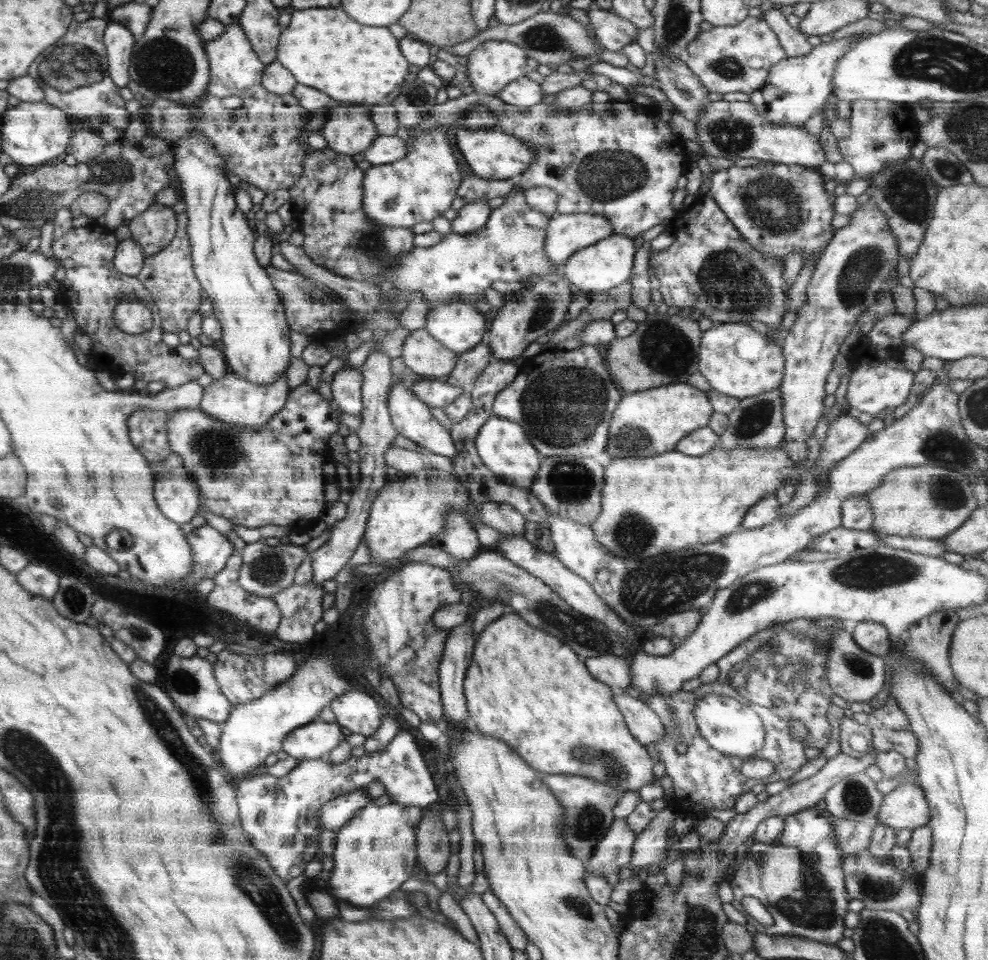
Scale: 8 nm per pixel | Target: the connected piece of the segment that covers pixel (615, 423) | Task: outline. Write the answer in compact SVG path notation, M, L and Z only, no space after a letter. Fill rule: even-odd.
M672 383L640 392L623 393L610 419L606 452L610 458L644 458L670 452L681 438L709 424L713 414L707 394L688 383Z

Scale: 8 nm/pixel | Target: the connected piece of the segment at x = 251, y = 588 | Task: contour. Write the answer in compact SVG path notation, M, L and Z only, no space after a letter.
M264 540L246 543L246 546L244 546L241 551L243 561L240 567L238 584L240 584L246 592L257 594L261 597L273 598L273 596L281 590L292 586L296 568L298 568L302 560L306 558L307 554L308 552L304 550L304 546L281 544L268 546Z

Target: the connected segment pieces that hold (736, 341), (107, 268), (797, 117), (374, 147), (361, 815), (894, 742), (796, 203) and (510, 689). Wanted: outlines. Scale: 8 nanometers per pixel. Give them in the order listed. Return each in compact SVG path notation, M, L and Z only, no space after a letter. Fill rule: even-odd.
M718 323L711 330L703 332L698 371L712 389L725 396L742 400L770 392L781 386L784 369L781 344L761 336L747 323Z
M91 224L73 227L62 237L53 240L52 252L62 267L66 268L66 279L61 282L57 303L72 310L78 329L91 337L90 357L101 370L117 377L130 372L136 380L146 382L160 380L165 383L166 389L197 380L205 372L198 359L185 360L178 355L176 349L162 346L161 316L152 296L142 290L140 280L121 274L113 266L118 244L120 242L113 230L104 228L104 225ZM130 293L141 295L140 303L152 311L154 326L145 333L126 334L115 327L113 311L120 300L118 295Z
M851 35L822 42L804 56L786 57L770 70L765 84L749 94L749 101L754 104L760 117L774 125L803 125L810 117L822 114L827 99L832 95L832 78L836 73L836 62L855 43L854 35Z
M378 135L372 144L369 144L368 148L364 150L364 160L374 166L400 160L408 152L408 145L408 142L397 135Z
M370 801L337 831L334 865L328 882L334 900L367 908L399 890L417 862L416 830L426 812L418 806Z
M871 723L872 747L876 752L897 751L905 760L915 759L918 753L916 736L907 729L889 729L885 725Z
M764 163L746 166L744 168L734 166L714 172L711 175L711 187L709 194L724 211L724 214L734 224L734 228L742 235L742 238L756 250L762 250L762 254L770 258L778 258L784 261L788 254L794 250L802 254L803 266L814 261L814 254L818 256L834 236L836 229L832 227L834 218L834 201L836 195L824 189L826 179L817 167L805 166L801 163L782 164Z
M507 610L504 615L499 616L496 620L490 622L488 626L484 627L482 633L478 635L478 639L475 640L475 645L473 646L470 665L466 669L463 690L469 719L478 732L498 737L498 739L506 742L506 745L510 746L531 768L540 771L542 774L586 776L609 785L614 783L620 793L618 798L622 798L624 792L640 792L643 786L646 787L657 780L653 772L654 763L648 755L647 748L639 744L636 738L630 734L620 709L614 703L613 694L615 690L593 677L588 672L585 663L574 652L574 649L565 643L564 639L532 626L519 613Z

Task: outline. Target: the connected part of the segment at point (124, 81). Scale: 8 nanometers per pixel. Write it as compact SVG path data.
M110 21L110 30L106 30L106 50L110 50L110 74L118 86L128 86L129 67L133 59L133 48L137 38L121 24Z

